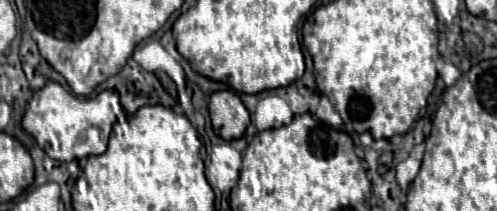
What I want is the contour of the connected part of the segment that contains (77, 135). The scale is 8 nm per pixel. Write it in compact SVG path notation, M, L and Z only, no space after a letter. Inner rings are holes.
M46 82L46 86L36 90L32 100L29 100L22 126L36 138L38 146L50 158L70 162L92 154L102 154L117 116L123 111L116 90L105 90L93 98L76 98L58 82ZM90 128L96 128L98 134L90 134Z

